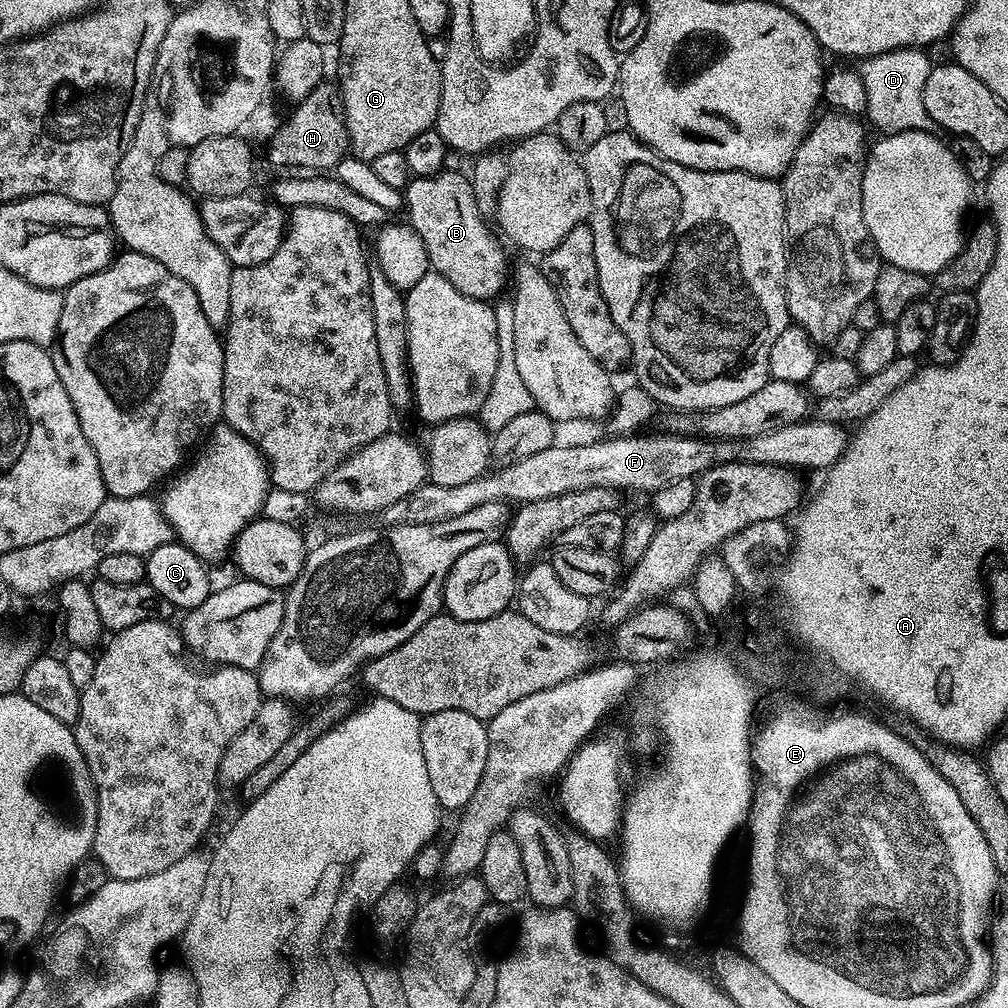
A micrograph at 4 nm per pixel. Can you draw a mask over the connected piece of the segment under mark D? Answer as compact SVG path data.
M899 48L884 54L865 57L858 68L858 75L866 92L865 115L871 124L889 135L908 130L933 133L937 125L926 112L924 90L926 78L932 69L932 61L923 49Z

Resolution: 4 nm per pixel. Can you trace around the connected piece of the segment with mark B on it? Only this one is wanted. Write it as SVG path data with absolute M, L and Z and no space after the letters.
M444 170L428 179L413 179L402 200L406 212L408 208L407 223L425 243L431 271L446 278L454 290L470 300L492 302L507 284L509 287L510 268L508 272L504 248L496 241L497 233L488 229L485 213L476 205L471 179L465 173Z

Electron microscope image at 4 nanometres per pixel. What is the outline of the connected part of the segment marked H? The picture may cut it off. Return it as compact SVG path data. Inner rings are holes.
M321 84L308 93L305 99L295 105L292 116L273 134L266 154L269 162L284 170L303 170L306 172L324 172L335 169L349 149L348 127L342 113L343 100L339 91L332 85Z

